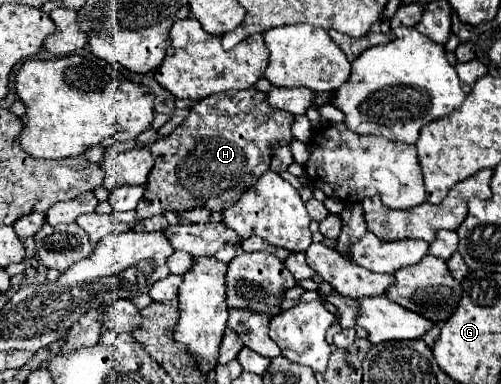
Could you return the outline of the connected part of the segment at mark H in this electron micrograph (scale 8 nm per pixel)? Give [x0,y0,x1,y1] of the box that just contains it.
[136,86,294,222]

